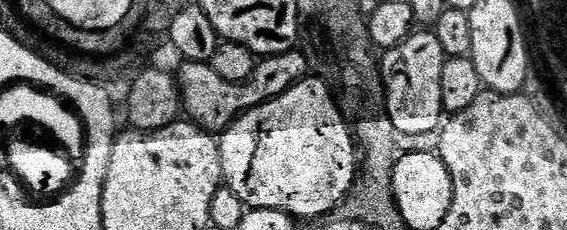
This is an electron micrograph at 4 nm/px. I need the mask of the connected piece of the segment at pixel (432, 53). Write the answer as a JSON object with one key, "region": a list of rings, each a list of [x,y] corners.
{"region":[[[412,32],[400,46],[395,46],[382,55],[381,69],[383,86],[387,89],[387,111],[393,120],[396,135],[420,134],[440,129],[445,114],[441,100],[444,61],[443,49],[433,32]]]}

